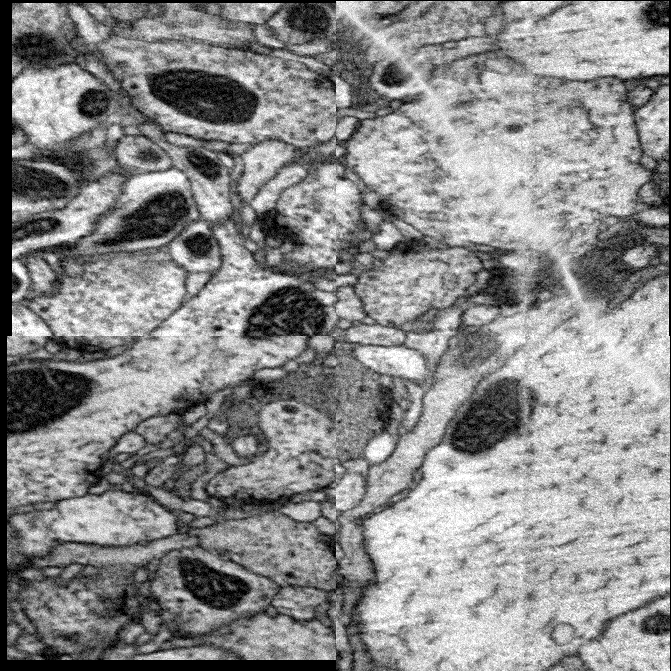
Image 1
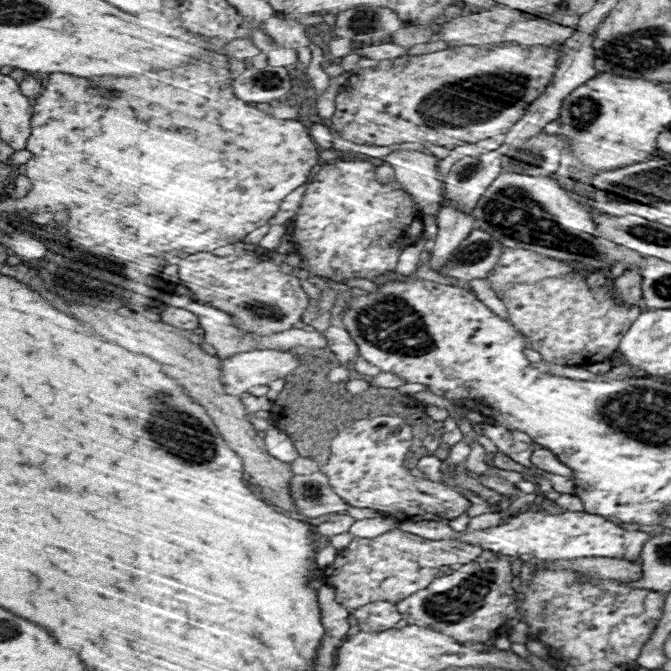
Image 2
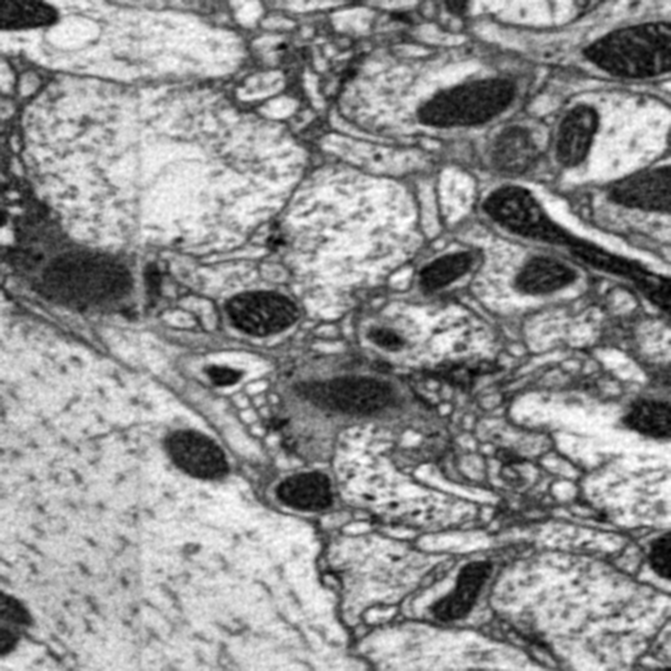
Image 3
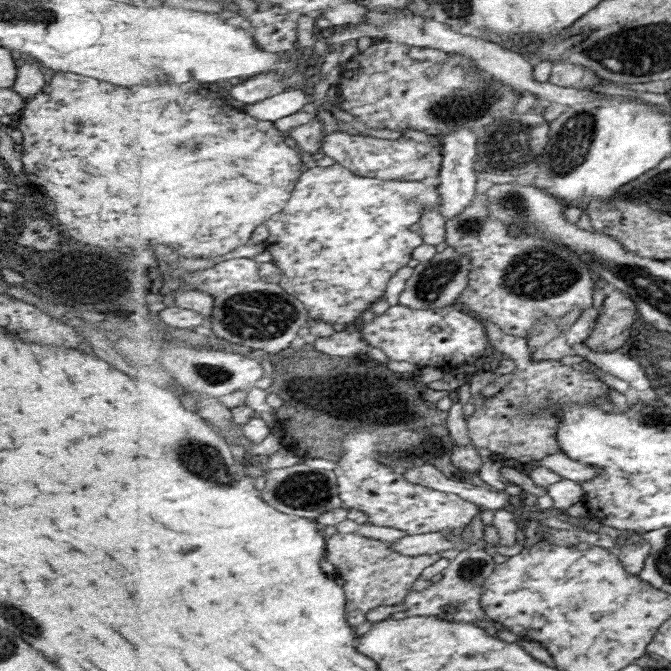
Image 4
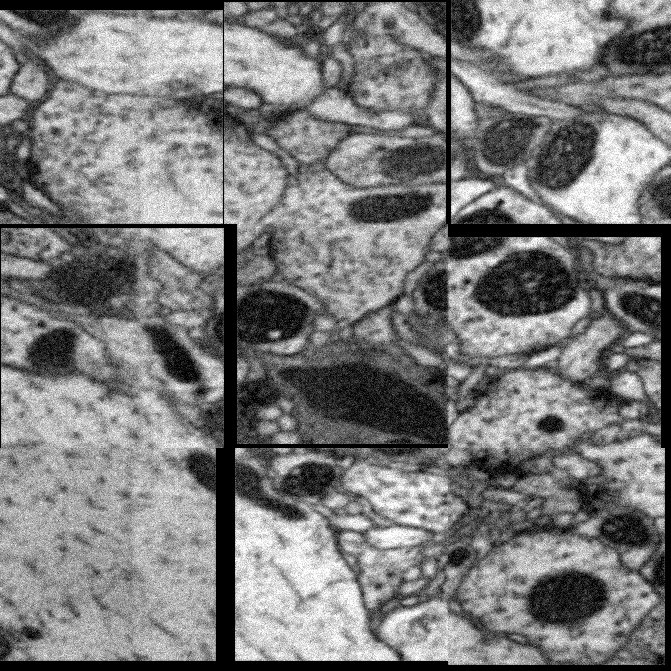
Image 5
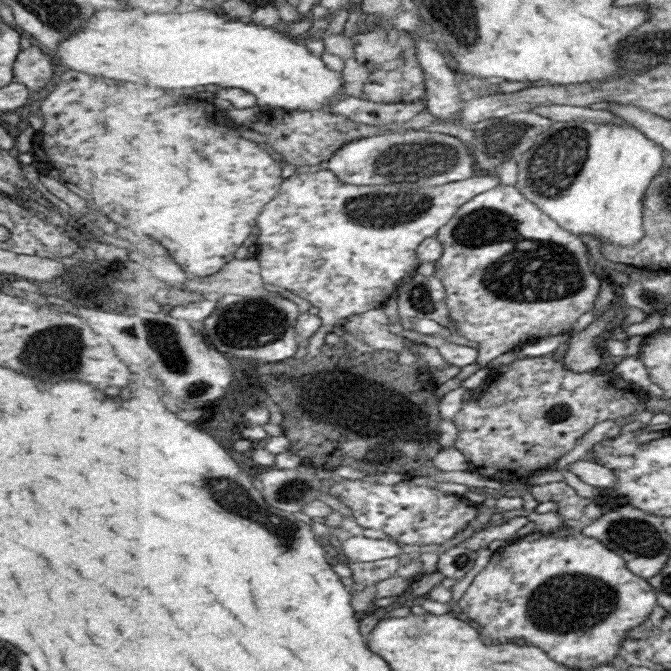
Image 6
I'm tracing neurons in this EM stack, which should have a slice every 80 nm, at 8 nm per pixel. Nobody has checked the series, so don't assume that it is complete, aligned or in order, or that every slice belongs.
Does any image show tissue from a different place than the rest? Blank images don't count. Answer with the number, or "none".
none

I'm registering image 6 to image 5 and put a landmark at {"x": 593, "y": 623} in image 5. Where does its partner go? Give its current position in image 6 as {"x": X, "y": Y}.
{"x": 600, "y": 629}

